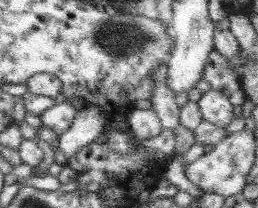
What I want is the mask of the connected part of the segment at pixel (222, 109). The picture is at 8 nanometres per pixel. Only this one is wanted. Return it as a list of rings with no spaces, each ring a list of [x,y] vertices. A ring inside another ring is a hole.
[[[211,88],[201,95],[197,103],[205,122],[222,128],[229,127],[233,117],[233,105],[228,95]]]

